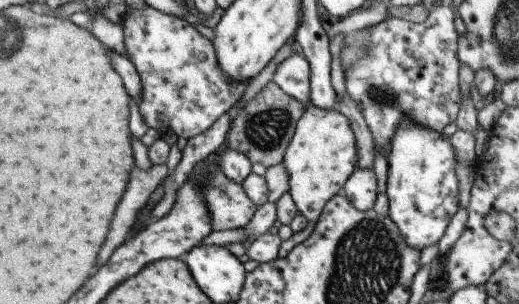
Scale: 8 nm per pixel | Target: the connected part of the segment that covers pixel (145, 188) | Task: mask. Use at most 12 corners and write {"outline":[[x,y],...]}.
{"outline":[[165,164],[131,171],[117,203],[97,267],[123,244],[153,189],[169,171]]}

